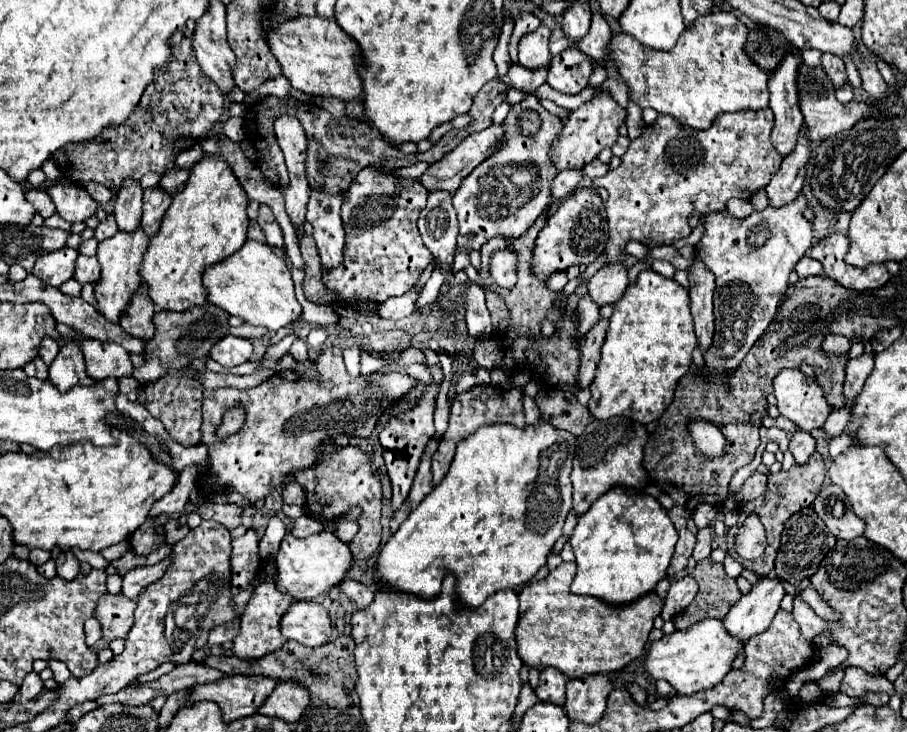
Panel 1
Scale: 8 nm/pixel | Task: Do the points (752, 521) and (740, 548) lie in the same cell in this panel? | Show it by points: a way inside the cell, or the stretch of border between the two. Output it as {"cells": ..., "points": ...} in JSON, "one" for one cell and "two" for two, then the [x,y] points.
{"cells":"one","points":[[749,535]]}

